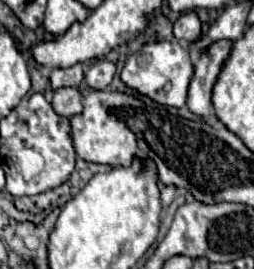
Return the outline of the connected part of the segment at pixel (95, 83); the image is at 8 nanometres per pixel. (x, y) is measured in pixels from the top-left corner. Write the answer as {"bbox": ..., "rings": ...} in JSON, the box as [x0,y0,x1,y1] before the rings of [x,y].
{"bbox":[85,61,115,91],"rings":[[[95,61],[93,65],[87,67],[85,71],[85,81],[91,89],[99,89],[103,91],[105,87],[109,87],[111,79],[115,75],[115,65],[109,61]]]}

